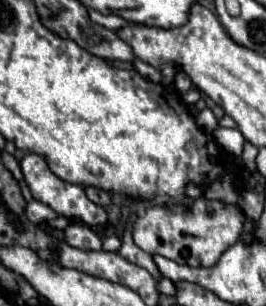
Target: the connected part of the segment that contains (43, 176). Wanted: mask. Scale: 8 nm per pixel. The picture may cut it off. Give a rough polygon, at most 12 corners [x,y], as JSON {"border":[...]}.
{"border":[[38,154],[20,160],[34,200],[88,226],[108,222],[84,188],[62,182]]}

